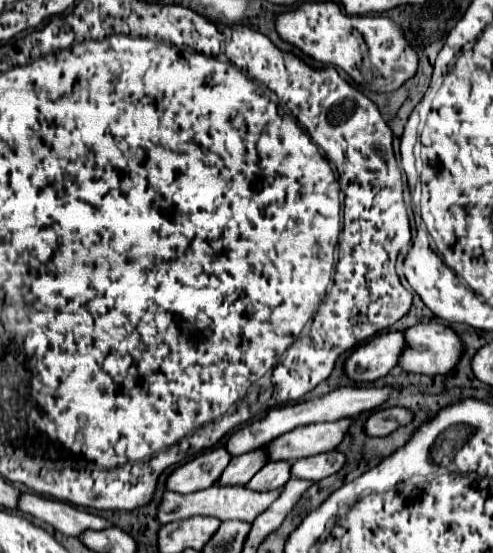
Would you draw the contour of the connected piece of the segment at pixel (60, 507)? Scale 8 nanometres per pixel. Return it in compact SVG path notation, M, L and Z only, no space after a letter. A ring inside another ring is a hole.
M22 493L20 495L20 511L30 513L32 517L52 525L56 531L68 535L68 537L78 537L88 529L108 529L112 527L110 521L106 521L100 515L82 511L78 507L72 507L64 501L54 501L54 499L46 499L40 497L36 493Z

